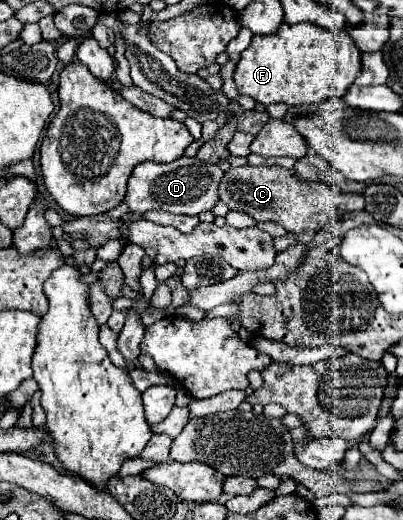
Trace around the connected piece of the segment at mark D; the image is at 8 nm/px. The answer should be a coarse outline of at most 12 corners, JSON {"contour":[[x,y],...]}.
{"contour":[[196,157],[136,165],[124,203],[198,215],[218,201],[222,169]]}

